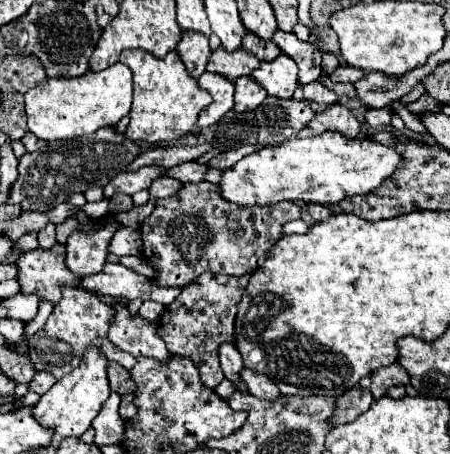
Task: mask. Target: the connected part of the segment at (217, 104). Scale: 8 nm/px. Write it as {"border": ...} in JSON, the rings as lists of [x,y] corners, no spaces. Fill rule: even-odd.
{"border":[[[214,73],[200,75],[198,85],[200,89],[212,95],[212,103],[198,117],[198,127],[208,127],[220,121],[234,107],[234,85],[228,79]]]}

